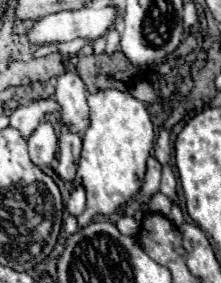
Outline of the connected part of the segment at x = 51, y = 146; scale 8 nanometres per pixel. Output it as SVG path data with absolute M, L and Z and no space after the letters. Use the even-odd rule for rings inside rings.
M44 120L38 124L38 128L28 138L28 148L30 148L30 158L36 166L52 164L58 148L58 138L50 122Z

